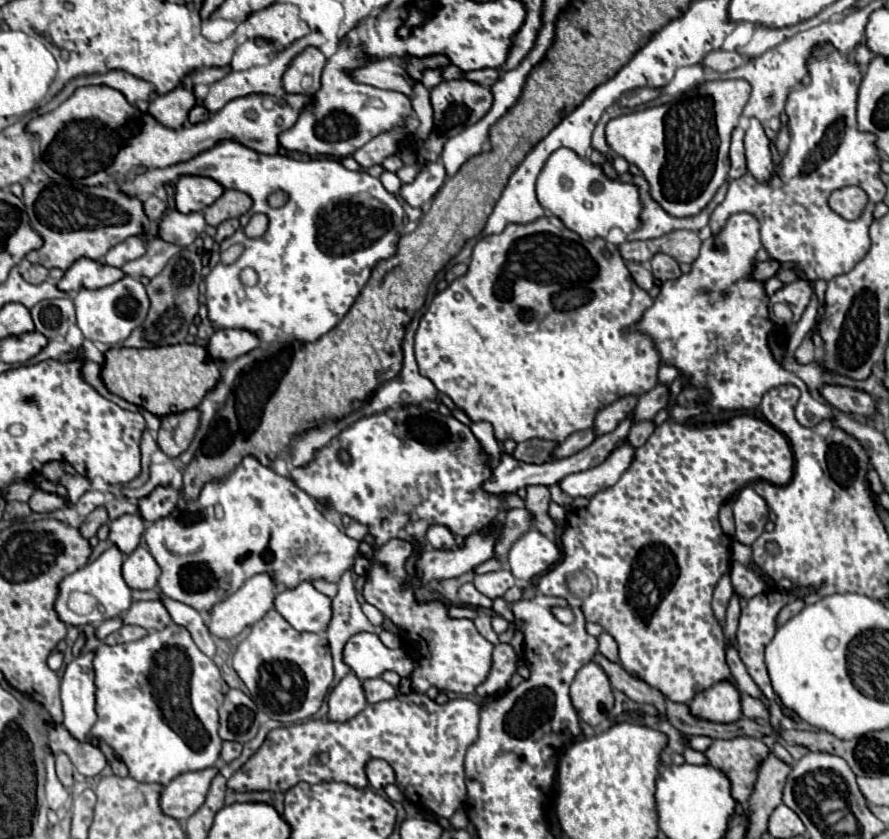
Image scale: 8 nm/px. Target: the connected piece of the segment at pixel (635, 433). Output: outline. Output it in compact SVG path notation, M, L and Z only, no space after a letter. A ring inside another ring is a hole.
M650 421L636 423L636 425L632 425L626 441L628 441L632 447L642 447L642 445L646 443L646 439L652 435L652 431L654 431L654 425L652 425Z

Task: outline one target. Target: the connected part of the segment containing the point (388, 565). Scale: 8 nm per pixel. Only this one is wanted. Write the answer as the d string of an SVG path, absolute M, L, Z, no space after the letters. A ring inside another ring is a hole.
M392 539L384 547L376 549L364 585L364 599L402 629L404 643L412 643L410 653L414 655L416 671L410 675L410 679L416 693L426 693L426 689L434 685L440 691L474 695L476 687L482 685L490 673L494 645L478 633L470 619L450 619L444 603L416 603L414 591L408 583L408 573L404 569L404 563L410 555L412 543L398 539Z

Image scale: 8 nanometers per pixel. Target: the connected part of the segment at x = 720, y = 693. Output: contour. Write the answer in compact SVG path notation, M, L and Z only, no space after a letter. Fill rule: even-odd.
M720 681L698 693L690 701L690 711L692 715L714 723L732 723L742 715L740 691L734 687L734 683Z

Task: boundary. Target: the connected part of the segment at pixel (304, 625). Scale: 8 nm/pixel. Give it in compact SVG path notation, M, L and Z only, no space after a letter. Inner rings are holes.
M302 581L296 589L280 591L274 607L296 631L324 633L332 619L330 603L330 597L316 591L312 583Z

